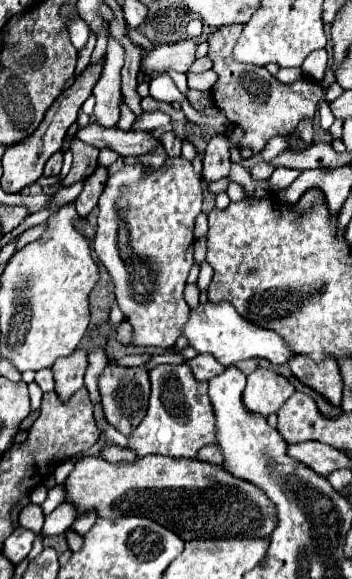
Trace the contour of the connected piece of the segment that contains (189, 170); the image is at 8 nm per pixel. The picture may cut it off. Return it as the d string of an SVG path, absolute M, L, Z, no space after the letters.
M168 158L160 172L146 176L146 170L140 166L122 166L112 174L104 186L104 192L98 200L98 228L94 238L94 250L100 262L112 276L116 286L116 302L132 322L134 334L128 346L134 348L170 348L176 338L182 334L182 328L188 320L188 306L182 298L188 272L194 264L192 246L194 246L194 218L202 208L202 180L194 172L192 164L186 158Z

